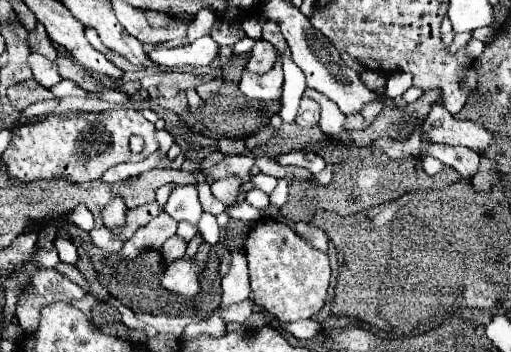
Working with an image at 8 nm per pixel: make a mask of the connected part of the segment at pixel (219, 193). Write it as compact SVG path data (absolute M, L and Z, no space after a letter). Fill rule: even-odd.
M227 176L227 178L221 178L221 180L215 180L211 182L211 192L217 200L221 200L223 204L235 204L237 202L237 196L241 192L241 178L237 176Z

